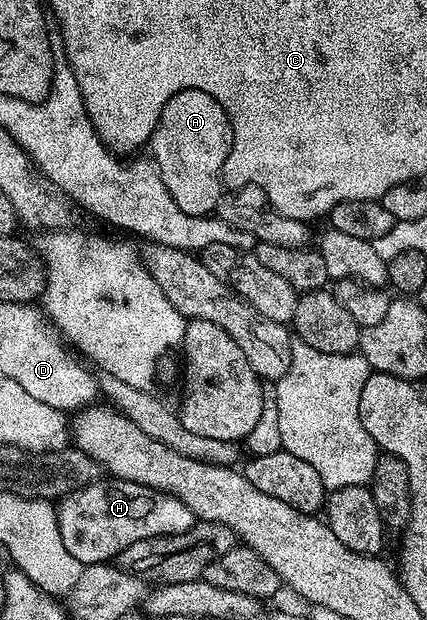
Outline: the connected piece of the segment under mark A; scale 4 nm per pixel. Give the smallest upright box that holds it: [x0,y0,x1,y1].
[148,90,234,217]

